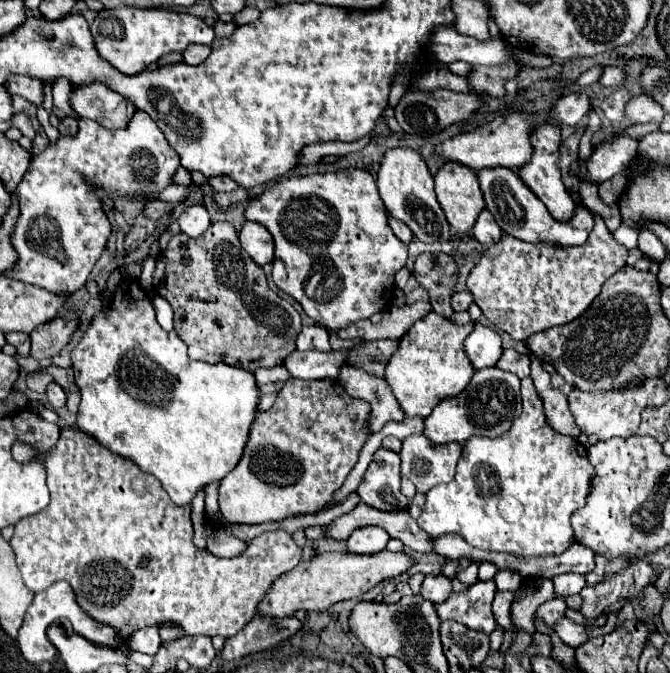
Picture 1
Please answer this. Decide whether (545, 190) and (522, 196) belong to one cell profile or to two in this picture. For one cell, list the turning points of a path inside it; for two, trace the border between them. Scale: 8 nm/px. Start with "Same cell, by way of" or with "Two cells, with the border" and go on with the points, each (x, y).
Two cells, with the border (518, 172), (525, 185), (545, 204), (545, 207), (547, 207), (555, 221), (567, 224), (575, 216), (576, 206)

